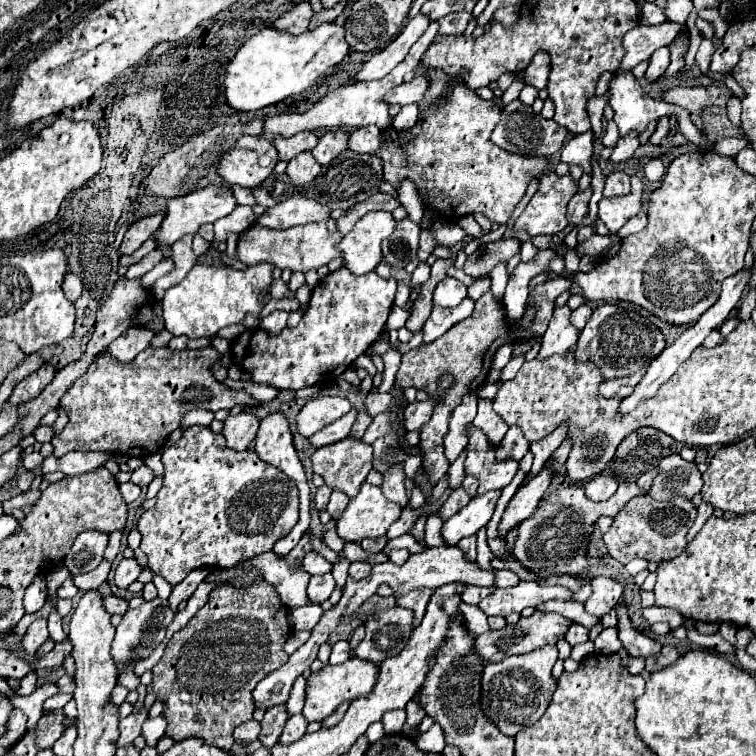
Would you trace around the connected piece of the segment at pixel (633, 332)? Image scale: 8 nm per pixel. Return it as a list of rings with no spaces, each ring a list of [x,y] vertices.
[[[601,304],[593,310],[579,334],[575,358],[579,362],[593,362],[601,370],[603,380],[613,380],[641,370],[653,356],[657,356],[657,352],[661,352],[661,348],[665,348],[665,338],[657,326],[649,322],[649,314],[643,308],[633,304]]]

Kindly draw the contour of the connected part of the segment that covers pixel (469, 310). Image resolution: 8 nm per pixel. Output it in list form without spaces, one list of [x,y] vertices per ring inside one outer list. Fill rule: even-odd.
[[[465,298],[463,304],[455,306],[455,308],[433,306],[431,316],[423,326],[423,342],[433,342],[435,338],[443,336],[451,326],[469,318],[473,314],[473,310],[475,310],[475,302],[471,298]]]

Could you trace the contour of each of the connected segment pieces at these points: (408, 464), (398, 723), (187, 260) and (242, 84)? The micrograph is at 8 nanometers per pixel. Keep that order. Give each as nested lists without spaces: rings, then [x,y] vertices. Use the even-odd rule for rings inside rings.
[[[407,455],[403,465],[406,477],[413,481],[416,472],[422,465],[422,458],[420,456]]]
[[[387,712],[383,716],[383,726],[385,726],[385,732],[387,734],[397,734],[401,732],[401,726],[405,724],[405,718],[407,718],[407,712]]]
[[[189,234],[189,236],[183,236],[181,240],[177,240],[177,244],[171,246],[175,268],[167,276],[159,278],[153,284],[153,294],[155,294],[157,300],[161,300],[161,296],[165,294],[165,288],[179,284],[187,276],[187,272],[193,268],[193,264],[197,262],[197,256],[191,250],[191,242],[193,242],[193,235]]]
[[[323,22],[303,34],[291,34],[287,30],[265,28],[247,40],[237,56],[227,66],[225,74],[225,98],[235,110],[255,112],[269,104],[277,104],[293,94],[307,90],[327,68],[339,64],[349,52],[345,40],[345,28],[335,22]]]

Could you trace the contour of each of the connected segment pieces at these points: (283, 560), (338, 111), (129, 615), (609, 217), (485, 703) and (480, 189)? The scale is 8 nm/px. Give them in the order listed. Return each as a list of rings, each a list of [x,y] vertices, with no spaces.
[[[303,536],[303,538],[299,540],[299,544],[297,544],[287,556],[277,556],[277,554],[273,554],[273,552],[271,552],[271,554],[267,552],[267,554],[261,554],[261,556],[257,556],[257,558],[247,560],[247,562],[241,564],[241,566],[215,570],[215,572],[211,572],[205,580],[207,580],[207,582],[227,582],[227,580],[231,580],[231,578],[245,576],[245,574],[251,572],[251,570],[257,570],[257,572],[261,572],[261,576],[263,576],[271,586],[275,586],[275,590],[279,592],[279,596],[281,596],[281,600],[283,600],[285,606],[289,606],[289,608],[307,606],[307,602],[311,602],[311,600],[307,600],[307,580],[309,580],[309,574],[305,572],[303,566],[299,566],[299,562],[303,560],[303,556],[305,556],[309,550],[311,550],[309,540]]]
[[[431,22],[429,28],[423,32],[423,36],[411,46],[409,54],[405,56],[403,62],[399,62],[387,76],[379,78],[379,80],[355,80],[355,82],[347,82],[339,88],[335,88],[333,92],[325,94],[317,104],[313,104],[307,112],[303,114],[279,114],[279,116],[271,116],[265,120],[265,126],[263,126],[263,134],[269,138],[269,140],[275,140],[277,136],[295,136],[299,132],[313,132],[313,130],[321,130],[321,128],[341,128],[341,126],[349,126],[349,128],[363,128],[363,126],[369,126],[369,124],[375,124],[379,126],[381,130],[387,130],[393,126],[393,116],[389,114],[389,104],[383,100],[383,96],[399,86],[403,82],[403,76],[407,72],[413,72],[417,70],[419,62],[421,62],[421,56],[425,54],[425,50],[429,48],[429,44],[433,42],[433,38],[437,36],[437,30],[439,30],[439,24],[437,22]]]
[[[155,598],[151,602],[145,602],[139,608],[125,612],[121,624],[117,626],[113,646],[111,646],[111,656],[115,660],[117,672],[121,674],[125,666],[135,666],[135,662],[151,656],[153,650],[163,642],[167,626],[173,622],[173,618],[175,618],[175,612],[169,608],[169,602],[163,602],[161,598]]]
[[[635,176],[631,180],[631,192],[627,196],[601,198],[599,218],[607,224],[611,232],[617,232],[629,218],[637,216],[643,210],[643,192],[645,192],[645,182],[639,176]]]
[[[555,646],[537,648],[525,656],[509,656],[499,664],[485,664],[481,674],[481,710],[483,714],[505,734],[515,736],[517,732],[535,724],[547,710],[549,700],[555,692],[555,678],[551,674],[557,660]]]
[[[431,72],[429,80],[433,80],[433,84],[429,86],[429,96],[425,96],[419,104],[421,112],[417,124],[407,132],[399,132],[395,128],[393,132],[383,132],[385,148],[381,148],[377,156],[383,160],[385,180],[389,180],[395,188],[401,178],[413,180],[425,206],[437,208],[445,218],[457,220],[459,216],[479,212],[491,222],[507,224],[529,182],[545,174],[549,156],[525,158],[495,146],[489,136],[497,126],[501,108],[493,100],[479,98],[465,84],[455,86],[443,108],[431,112],[443,96],[443,88],[451,76]]]

